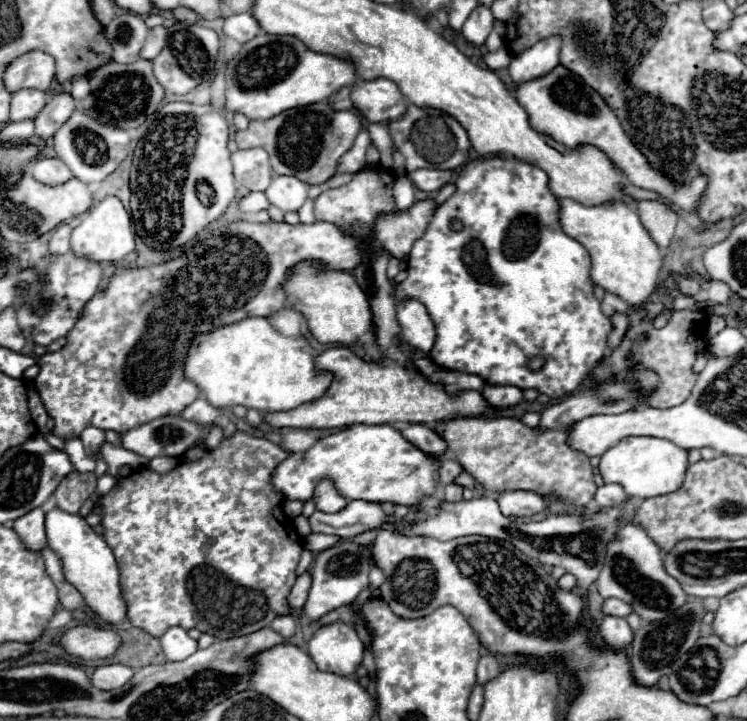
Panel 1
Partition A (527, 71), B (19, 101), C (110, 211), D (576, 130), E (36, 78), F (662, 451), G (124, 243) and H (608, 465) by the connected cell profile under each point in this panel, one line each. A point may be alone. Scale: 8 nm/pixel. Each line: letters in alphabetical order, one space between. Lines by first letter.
A
B
C G
D
E
F H

